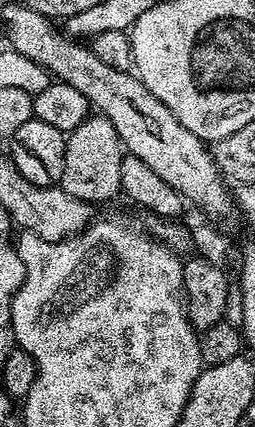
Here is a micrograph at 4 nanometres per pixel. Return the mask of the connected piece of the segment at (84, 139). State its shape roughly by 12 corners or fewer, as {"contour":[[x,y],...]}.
{"contour":[[101,115],[67,136],[60,188],[97,203],[122,193],[124,146]]}

